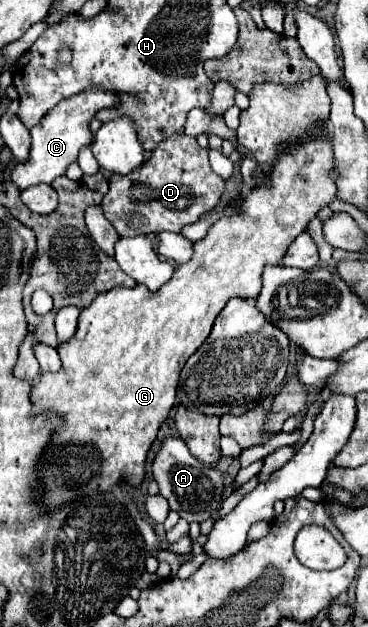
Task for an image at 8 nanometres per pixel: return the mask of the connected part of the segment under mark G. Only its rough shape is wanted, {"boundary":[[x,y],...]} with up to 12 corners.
{"boundary":[[287,141],[157,293],[81,309],[31,391],[45,503],[141,483],[185,361],[335,197]]}

